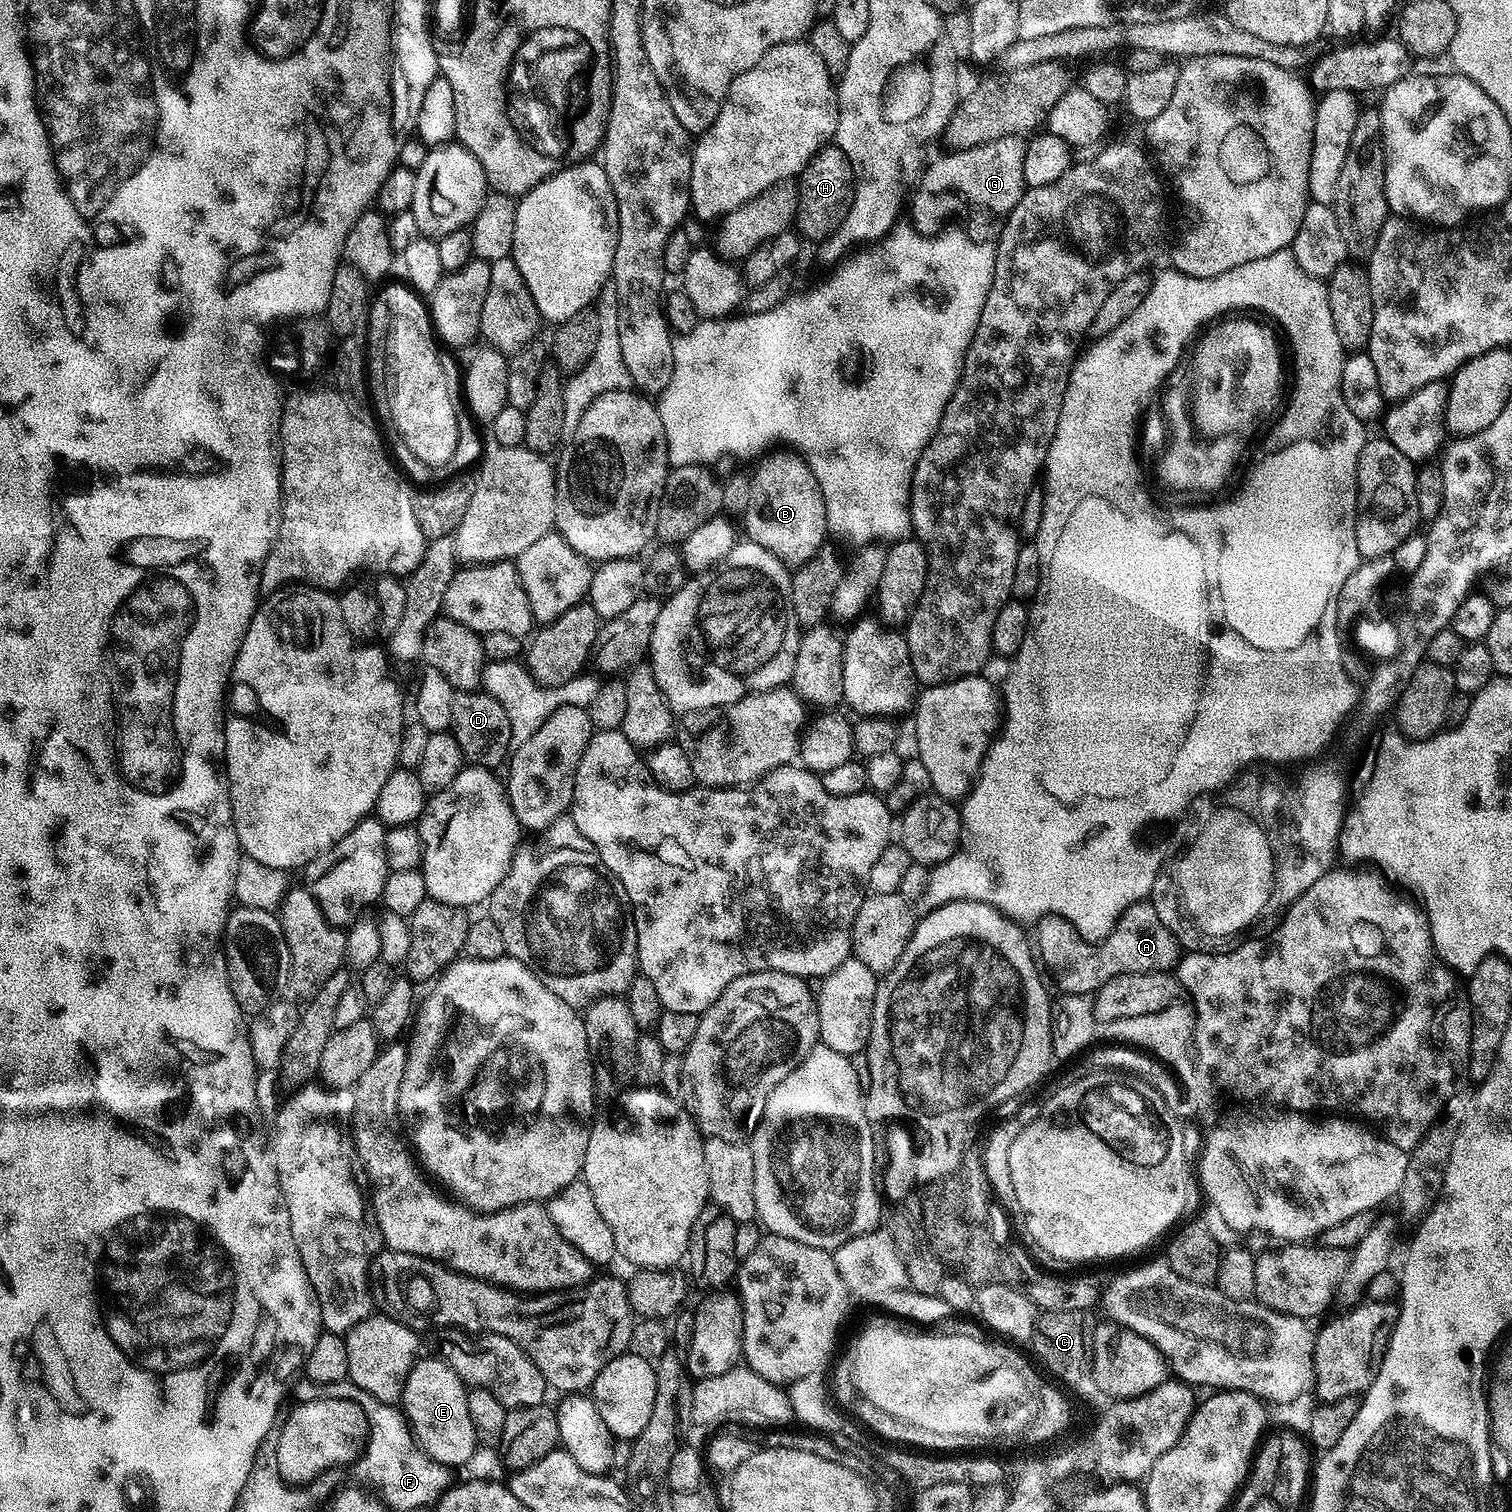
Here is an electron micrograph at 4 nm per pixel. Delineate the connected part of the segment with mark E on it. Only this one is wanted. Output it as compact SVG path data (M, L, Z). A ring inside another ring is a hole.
M439 1358L417 1359L406 1378L400 1399L404 1419L412 1429L416 1443L434 1462L449 1466L464 1464L478 1451L474 1424L470 1422L468 1393L464 1381L454 1374L445 1360Z

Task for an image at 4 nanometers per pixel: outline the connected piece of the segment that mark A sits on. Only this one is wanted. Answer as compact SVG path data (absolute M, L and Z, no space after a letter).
M1137 906L1128 908L1122 914L1122 918L1114 926L1114 930L1107 938L1095 944L1093 941L1084 940L1081 936L1069 934L1060 940L1052 940L1048 944L1048 968L1057 976L1056 984L1064 994L1074 996L1087 996L1095 993L1097 988L1101 988L1110 978L1130 974L1131 972L1166 972L1171 973L1179 965L1182 955L1180 943L1177 942L1174 933L1162 924L1162 918L1158 918L1158 910L1150 906Z

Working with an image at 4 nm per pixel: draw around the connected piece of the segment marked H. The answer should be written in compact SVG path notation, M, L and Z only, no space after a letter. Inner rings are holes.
M835 146L821 148L798 177L795 231L805 241L825 240L839 228L840 223L846 218L853 191L854 177L846 154L842 154L842 150Z

